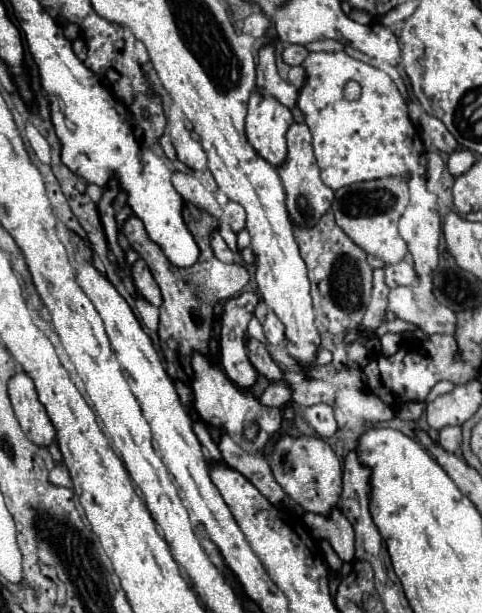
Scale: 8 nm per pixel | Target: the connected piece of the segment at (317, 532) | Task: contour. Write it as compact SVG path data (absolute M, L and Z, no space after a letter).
M333 510L329 518L319 514L305 514L303 522L307 524L315 540L327 540L343 562L353 562L355 556L353 526L341 514L341 510Z

